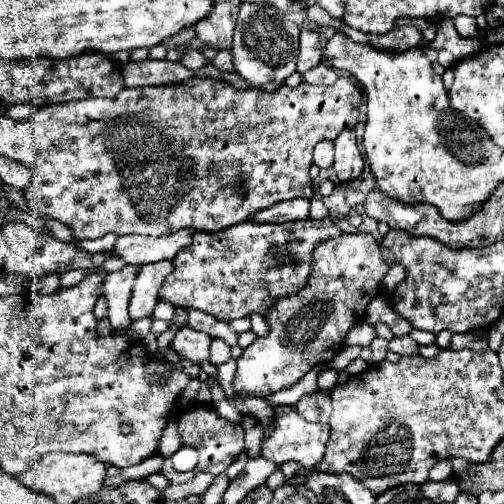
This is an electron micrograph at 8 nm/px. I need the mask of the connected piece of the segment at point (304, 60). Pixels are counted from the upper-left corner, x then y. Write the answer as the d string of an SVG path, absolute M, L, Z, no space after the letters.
M302 30L300 32L300 50L298 50L298 72L312 70L322 60L322 48L318 32L314 30Z

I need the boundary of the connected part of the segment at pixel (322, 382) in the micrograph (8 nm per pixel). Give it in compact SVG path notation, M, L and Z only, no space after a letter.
M322 370L318 374L318 390L330 390L336 384L336 370Z

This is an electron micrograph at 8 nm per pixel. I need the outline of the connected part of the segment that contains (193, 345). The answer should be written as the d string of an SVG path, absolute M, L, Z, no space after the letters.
M184 326L176 332L174 340L172 340L172 348L182 354L184 358L188 358L194 364L200 364L204 360L208 360L208 346L210 346L210 336L202 334L200 330L192 330L190 326Z

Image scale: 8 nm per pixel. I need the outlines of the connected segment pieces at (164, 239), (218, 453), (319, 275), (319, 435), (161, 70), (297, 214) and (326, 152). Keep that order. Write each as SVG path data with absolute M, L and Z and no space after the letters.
M182 228L170 236L158 236L158 238L138 234L119 236L112 250L105 252L104 255L106 257L108 254L118 254L126 262L140 266L158 260L172 260L178 254L178 250L190 246L194 234L196 230Z
M190 404L190 406L180 414L178 430L180 430L182 442L184 442L186 446L196 448L198 454L200 454L200 460L198 460L196 468L190 470L188 474L176 472L170 462L164 462L162 474L168 478L170 484L188 482L188 480L192 480L196 474L200 474L200 472L208 472L208 474L226 472L226 468L232 464L232 460L244 450L244 430L240 428L240 424L232 424L232 422L224 420L222 416L218 416L216 412L208 412L208 408L210 408L210 406L206 406L206 404Z
M358 232L358 234L340 234L336 238L330 238L326 242L320 242L314 248L314 260L312 260L312 272L308 276L308 282L302 290L296 294L278 298L268 314L264 316L268 322L268 336L258 336L248 348L244 348L242 356L236 360L238 370L232 380L232 388L236 394L248 392L254 398L264 398L268 394L274 394L282 388L288 388L296 384L306 372L310 372L316 364L330 362L342 348L344 338L348 330L364 320L364 310L368 302L378 294L378 282L388 272L388 264L380 258L380 246L374 242L370 234Z
M296 408L290 410L280 410L276 412L276 420L274 420L274 430L272 434L262 442L262 456L276 462L278 466L288 462L288 460L296 460L300 462L304 468L314 468L324 454L324 446L328 442L330 436L330 426L328 424L314 424L304 420Z
M142 60L142 62L128 62L122 66L124 88L174 84L184 82L192 76L194 74L190 74L190 70L170 60Z
M294 198L294 200L286 200L286 202L278 202L270 208L262 208L258 212L254 212L250 216L250 222L292 222L298 218L308 218L308 210L310 210L310 202L304 198Z
M322 140L316 144L314 148L314 164L318 164L320 168L330 168L334 160L334 146L330 140Z

